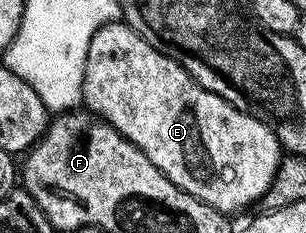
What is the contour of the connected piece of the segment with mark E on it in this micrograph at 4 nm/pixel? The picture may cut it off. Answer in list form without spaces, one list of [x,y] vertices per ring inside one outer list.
[[[124,20],[110,21],[108,25],[101,26],[100,29],[95,31],[93,38],[89,40],[89,50],[87,51],[85,70],[83,71],[81,99],[86,110],[95,114],[96,117],[101,117],[111,127],[115,127],[115,131],[119,131],[122,137],[126,137],[135,147],[139,147],[139,151],[143,151],[143,155],[147,155],[147,159],[151,159],[151,163],[155,163],[155,167],[159,167],[161,174],[167,179],[171,179],[171,183],[175,183],[175,187],[187,191],[195,199],[207,203],[220,213],[234,215],[233,213],[247,208],[248,205],[255,204],[256,201],[258,204],[271,187],[273,180],[277,178],[277,169],[281,165],[283,150],[281,144],[277,142],[277,136],[273,134],[271,126],[264,125],[262,121],[239,111],[219,95],[207,91],[181,64],[175,59],[171,59],[166,53],[160,53],[155,47],[151,47],[151,43],[147,43],[147,39],[138,35],[132,27],[125,24]]]

